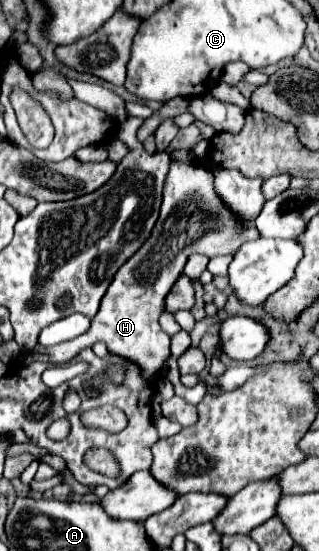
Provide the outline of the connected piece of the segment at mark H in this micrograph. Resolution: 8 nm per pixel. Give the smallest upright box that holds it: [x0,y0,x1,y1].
[26,161,260,381]

